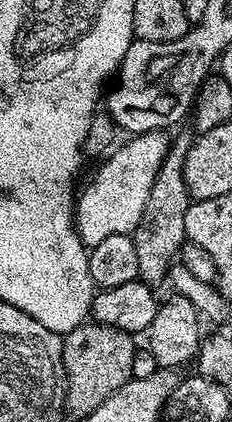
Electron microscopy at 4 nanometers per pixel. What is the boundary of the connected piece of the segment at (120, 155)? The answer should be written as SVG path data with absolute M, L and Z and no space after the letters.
M145 131L128 138L127 143L110 152L82 195L80 192L74 210L74 227L87 247L99 244L104 238L132 234L138 227L148 194L169 151L171 141L167 136L165 131Z

